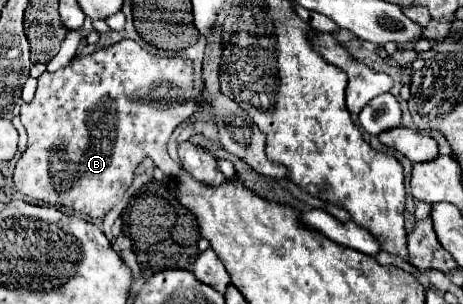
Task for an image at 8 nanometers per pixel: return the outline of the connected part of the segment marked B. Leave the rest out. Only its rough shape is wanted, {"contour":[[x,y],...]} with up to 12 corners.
{"contour":[[122,39],[20,109],[16,189],[104,217],[168,177],[192,63]]}

